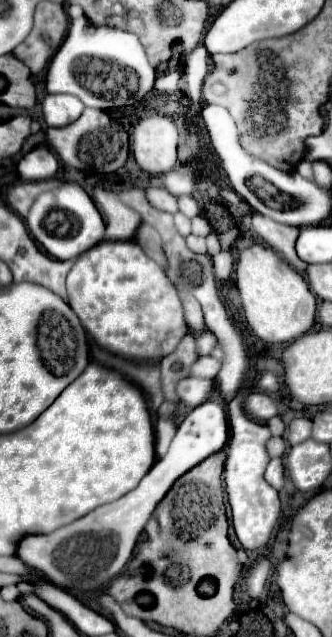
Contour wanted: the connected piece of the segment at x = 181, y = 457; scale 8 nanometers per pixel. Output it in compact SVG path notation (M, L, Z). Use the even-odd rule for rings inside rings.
M209 400L207 404L191 410L179 424L177 434L163 458L159 458L153 468L145 474L135 490L125 494L123 498L99 506L95 512L75 520L69 526L63 526L51 534L27 536L19 542L17 556L33 570L41 572L49 582L63 586L73 592L97 590L109 584L115 576L123 572L127 562L133 556L133 548L145 530L153 510L171 490L171 486L191 468L201 464L211 454L217 454L225 448L229 438L227 414L221 402Z

